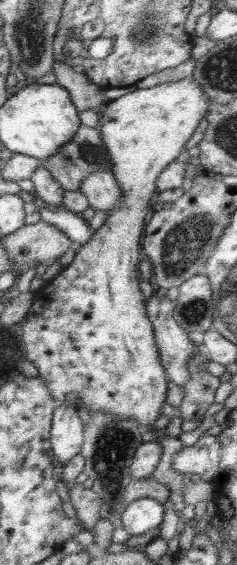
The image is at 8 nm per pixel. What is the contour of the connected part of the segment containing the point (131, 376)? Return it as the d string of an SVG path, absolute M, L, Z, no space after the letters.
M189 76L187 79L175 83L164 83L163 85L156 85L156 87L152 87L151 89L137 89L118 97L118 99L107 101L104 104L104 108L99 115L98 131L102 135L102 142L104 142L104 146L106 146L106 150L108 151L109 161L111 162L111 172L114 174L124 194L124 198L121 199L121 204L118 204L114 209L107 212L107 218L103 221L103 224L99 229L95 228L95 232L89 242L81 245L80 250L75 253L72 263L66 268L60 269L53 279L50 279L43 288L34 293L33 305L30 306L28 315L25 317L24 322L21 323L23 332L20 339L22 340L26 357L38 368L39 376L42 378L44 385L50 390L50 395L53 397L56 406L66 404L78 411L77 405L82 403L84 407L89 409L89 413L104 412L121 420L134 420L144 430L147 425L151 425L154 428L154 422L162 415L160 409L167 401L166 394L169 381L160 363L153 327L151 321L147 318L147 305L146 302L144 302L146 299L144 299L139 287L140 262L138 259L140 259L140 257L138 255L140 255L141 237L145 229L145 222L152 210L152 200L157 194L156 180L160 173L162 173L162 170L180 156L186 143L192 138L194 131L196 131L199 124L204 121L203 117L209 108L209 103L210 99L204 93L204 90L200 88L200 84L196 83L194 77Z

